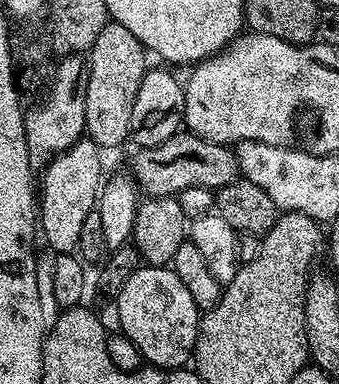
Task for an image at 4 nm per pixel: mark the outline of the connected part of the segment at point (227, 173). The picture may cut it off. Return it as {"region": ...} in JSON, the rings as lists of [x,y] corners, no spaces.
{"region":[[[182,130],[154,148],[142,148],[133,160],[131,175],[146,197],[176,196],[191,186],[219,189],[239,178],[237,153],[228,144],[216,144]]]}

